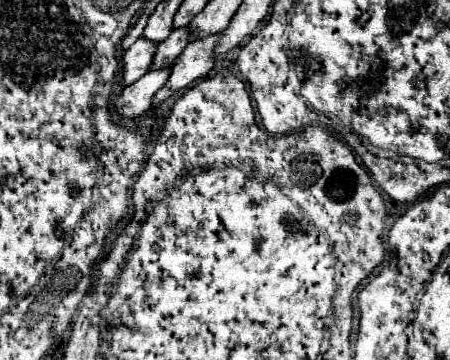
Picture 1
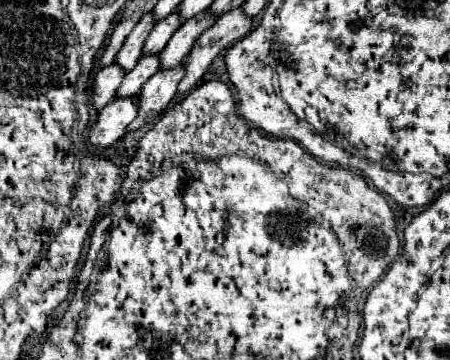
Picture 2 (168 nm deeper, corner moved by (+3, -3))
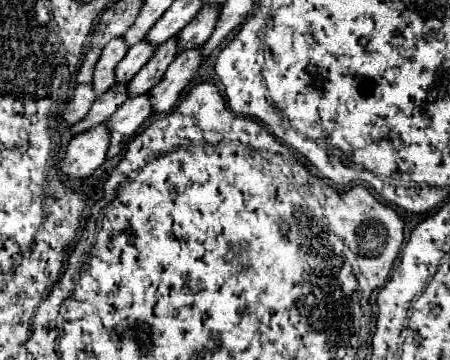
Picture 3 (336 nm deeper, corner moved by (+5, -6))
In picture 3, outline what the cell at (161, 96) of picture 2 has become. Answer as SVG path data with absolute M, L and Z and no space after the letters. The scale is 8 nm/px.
M147 94L127 100L121 108L117 108L117 112L113 112L113 116L107 120L111 134L107 158L117 156L125 148L125 144L135 136L139 126L147 122L149 116L151 116L151 104Z

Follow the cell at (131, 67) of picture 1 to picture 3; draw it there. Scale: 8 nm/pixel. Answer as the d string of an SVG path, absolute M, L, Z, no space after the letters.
M79 84L75 88L73 96L67 100L65 110L61 112L61 120L65 120L67 124L75 124L77 120L81 120L85 116L85 112L89 112L93 100L95 100L95 96L93 96L91 84Z

